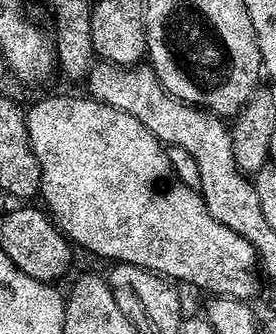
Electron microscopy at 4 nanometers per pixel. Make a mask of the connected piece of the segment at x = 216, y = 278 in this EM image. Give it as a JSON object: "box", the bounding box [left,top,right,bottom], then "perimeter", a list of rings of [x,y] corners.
{"box":[25,95,259,301],"perimeter":[[[88,95],[85,96],[49,96],[46,100],[39,101],[38,104],[28,105],[25,113],[27,134],[31,138],[35,158],[41,167],[41,191],[39,196],[40,199],[45,199],[46,205],[44,204],[44,207],[57,227],[76,247],[78,244],[79,247],[86,248],[87,251],[94,252],[95,255],[109,260],[108,262],[134,264],[135,267],[144,268],[148,272],[168,278],[170,281],[180,282],[179,280],[182,280],[183,283],[190,284],[191,287],[198,288],[201,292],[210,292],[208,295],[213,298],[231,296],[234,300],[252,301],[252,296],[257,292],[257,276],[259,280],[257,251],[245,238],[235,234],[234,231],[223,226],[221,222],[213,217],[207,210],[205,200],[201,197],[198,189],[189,188],[186,184],[175,182],[165,148],[161,141],[155,138],[155,134],[151,134],[151,130],[147,130],[147,126],[143,126],[143,122],[139,122],[139,118],[135,118],[115,106],[105,104],[101,100],[92,99]]]}

